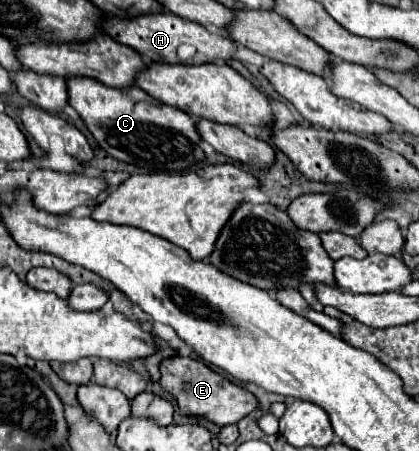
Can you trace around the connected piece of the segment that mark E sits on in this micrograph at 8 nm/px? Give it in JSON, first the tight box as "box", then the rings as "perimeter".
{"box":[159,355,257,427],"perimeter":[[[181,355],[167,357],[161,361],[159,371],[161,371],[159,387],[165,393],[171,393],[175,397],[179,413],[183,417],[207,419],[207,421],[223,427],[223,425],[237,423],[239,419],[243,419],[245,415],[249,415],[257,409],[257,399],[253,393],[249,393],[241,385],[227,381],[225,377],[215,373],[207,363],[203,363],[199,359],[181,357]]]}

